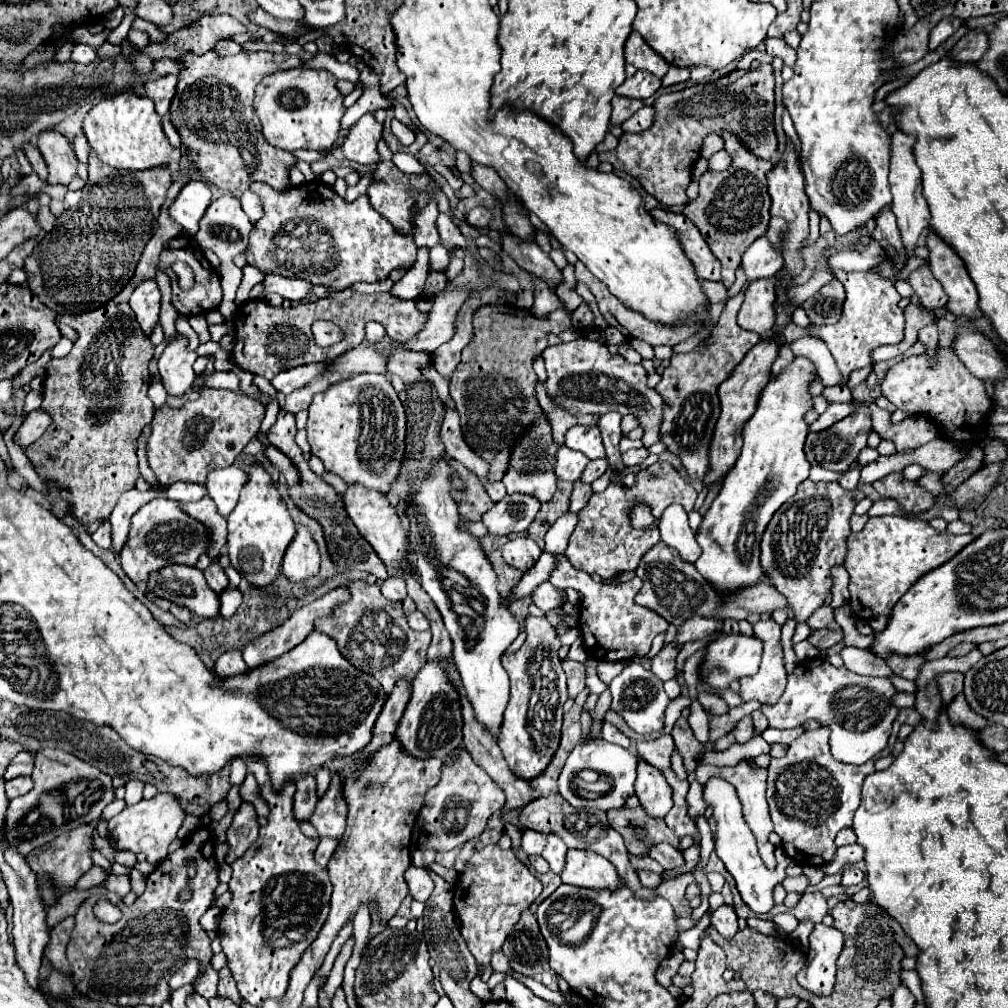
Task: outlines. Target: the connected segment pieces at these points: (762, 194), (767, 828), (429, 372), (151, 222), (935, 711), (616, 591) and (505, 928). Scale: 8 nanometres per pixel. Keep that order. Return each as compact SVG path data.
M723 133L723 139L725 149L733 159L729 169L721 173L711 169L705 171L699 179L697 199L685 205L683 215L687 215L687 219L695 223L711 253L721 261L721 283L729 289L735 283L735 271L739 267L741 255L755 239L759 239L767 231L771 199L767 193L765 175L773 169L773 163L747 153L747 149L743 149L743 145L739 145L739 141L731 137L731 133Z
M741 759L735 767L721 767L719 773L723 773L723 779L733 781L739 801L743 803L745 823L751 827L759 843L759 855L767 869L775 869L775 847L769 843L769 833L773 831L773 825L765 799L767 769L759 767L753 759Z
M434 366L423 369L423 375L435 387L443 403L452 409L456 409L455 404L449 394L449 380L439 375Z
M91 151L89 153L89 181L87 185L83 187L83 197L81 201L75 205L75 207L69 207L61 217L57 217L55 221L55 227L51 233L47 233L43 237L43 241L33 249L33 253L27 257L25 261L25 271L29 273L29 287L31 291L45 303L49 305L55 313L81 313L81 311L87 311L87 309L95 309L103 303L107 303L111 297L115 297L115 293L119 293L119 289L123 289L123 285L133 277L135 273L135 265L139 263L139 257L147 245L147 241L151 239L151 233L157 229L157 217L159 217L159 211L161 211L161 205L165 203L165 197L167 197L167 191L169 187L173 185L173 177L171 177L171 169L167 165L161 165L161 167L153 167L153 169L145 169L145 171L115 171L107 165L103 165L95 153Z
M979 649L971 651L965 657L943 657L939 661L927 661L917 679L917 691L915 691L915 709L921 713L921 717L927 721L927 725L933 725L935 717L939 715L941 707L943 707L943 699L939 695L937 683L935 683L935 675L945 673L945 671L961 671L967 673L979 659L983 657L983 653Z
M567 559L559 561L559 569L551 575L551 583L557 589L577 589L583 595L579 629L583 633L583 643L589 655L597 661L627 661L633 657L643 657L649 653L651 643L657 633L667 631L669 623L655 611L635 603L635 595L643 587L643 579L635 577L623 585L611 587L603 583L593 583L587 571L575 569Z
M487 845L485 849L477 851L469 859L465 871L459 875L453 897L459 931L477 963L485 965L483 973L489 973L489 977L493 973L489 967L493 951L505 943L521 913L529 909L531 903L541 895L541 889L541 881L529 871L529 867L523 865L511 849L503 851L497 845Z

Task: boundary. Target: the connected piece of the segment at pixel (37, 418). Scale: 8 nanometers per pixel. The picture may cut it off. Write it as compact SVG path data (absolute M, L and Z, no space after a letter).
M35 409L35 411L31 411L27 417L25 417L25 421L23 421L23 425L17 429L17 433L15 433L15 441L19 443L19 445L31 445L33 441L37 441L45 431L47 431L47 427L51 425L51 415L45 411L45 409Z

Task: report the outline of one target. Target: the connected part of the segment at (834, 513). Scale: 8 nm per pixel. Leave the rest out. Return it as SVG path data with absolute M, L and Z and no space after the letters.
M805 479L797 487L795 497L779 507L769 521L761 541L761 567L777 591L787 597L797 623L805 623L831 593L831 571L845 565L847 537L851 533L849 517L863 497L863 491L847 491L837 481L813 483Z

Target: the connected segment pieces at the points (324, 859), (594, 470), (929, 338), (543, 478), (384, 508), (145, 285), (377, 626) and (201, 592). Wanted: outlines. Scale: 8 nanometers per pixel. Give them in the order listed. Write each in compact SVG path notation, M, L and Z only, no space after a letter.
M321 839L319 841L319 847L315 849L315 861L321 865L321 867L327 867L333 851L337 847L337 841L335 839Z
M593 459L593 461L589 461L587 469L583 471L581 481L593 483L593 481L595 481L597 477L601 477L605 471L607 471L607 459Z
M935 321L935 323L931 323L931 325L927 325L927 327L923 327L923 329L919 331L919 341L921 341L921 343L925 343L925 347L927 347L927 353L929 353L929 355L933 355L933 353L935 353L937 343L939 343L939 337L937 337L937 321Z
M507 469L503 475L503 485L507 487L507 493L523 493L523 495L533 495L541 503L551 501L557 485L555 469L531 469L531 471L517 471L517 469Z
M347 485L347 491L341 495L345 509L359 529L359 533L371 543L371 547L377 551L377 555L383 559L387 569L391 567L405 567L405 551L407 551L407 537L405 537L405 527L399 521L399 515L395 513L395 507L391 501L377 491L363 489L363 485Z
M147 279L139 283L131 295L131 309L135 311L135 317L145 331L145 335L151 333L153 325L159 319L159 301L161 301L161 291L155 279Z
M347 581L347 585L351 589L351 599L339 605L329 617L319 619L315 629L331 635L337 641L341 655L359 671L373 675L383 691L391 695L399 679L411 683L415 673L423 667L423 661L427 661L425 655L431 645L431 631L413 631L407 625L401 603L385 599L379 585L367 585L365 581Z
M167 565L163 573L157 573L147 581L147 587L167 597L171 603L187 607L193 615L213 619L219 615L219 595L207 585L203 571L189 565Z

